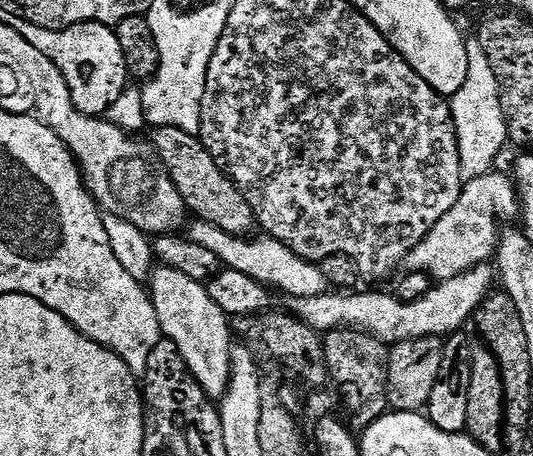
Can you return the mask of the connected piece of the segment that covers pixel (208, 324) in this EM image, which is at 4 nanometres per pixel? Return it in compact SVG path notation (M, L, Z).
M159 267L152 272L149 278L149 296L153 307L157 311L159 328L166 340L177 343L177 351L185 359L187 369L197 379L197 383L206 391L208 397L221 399L227 394L227 388L231 382L231 350L233 348L233 329L229 324L227 314L209 299L207 287L204 282L189 279L189 275L183 275L181 271Z

